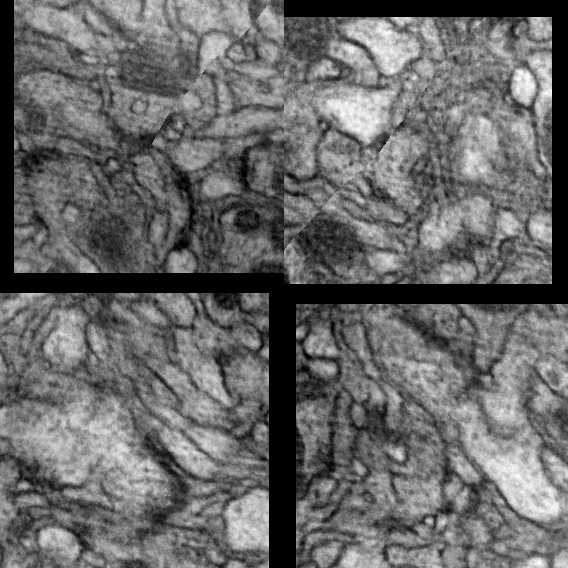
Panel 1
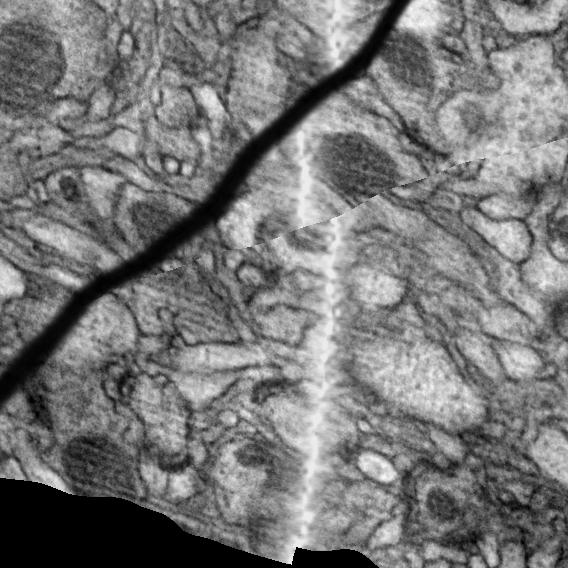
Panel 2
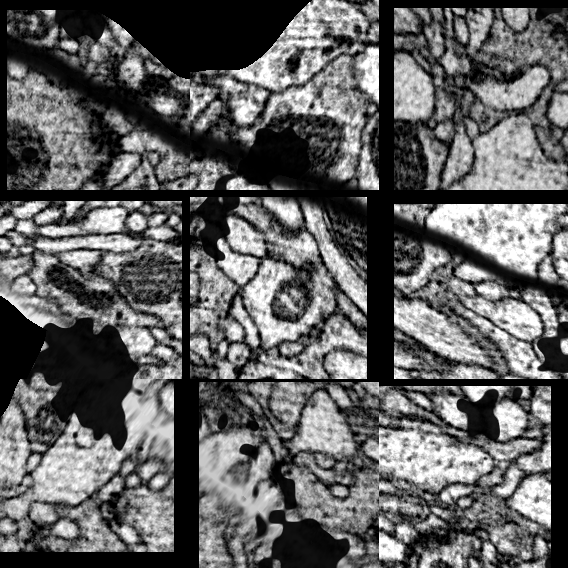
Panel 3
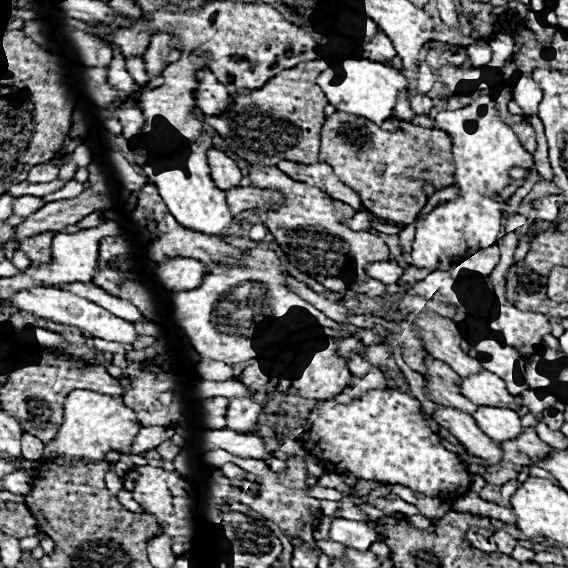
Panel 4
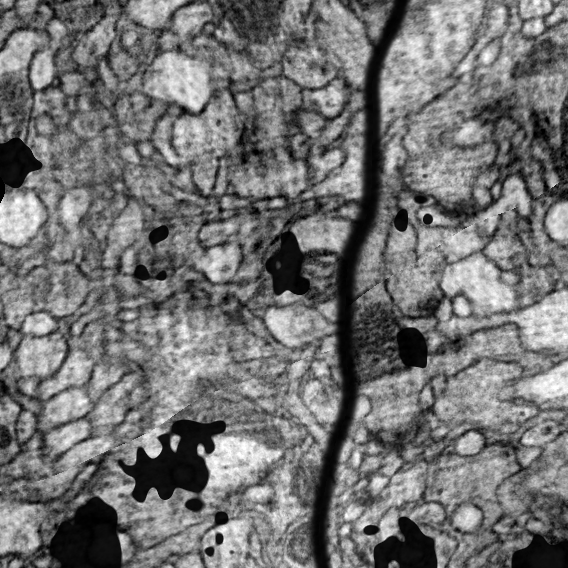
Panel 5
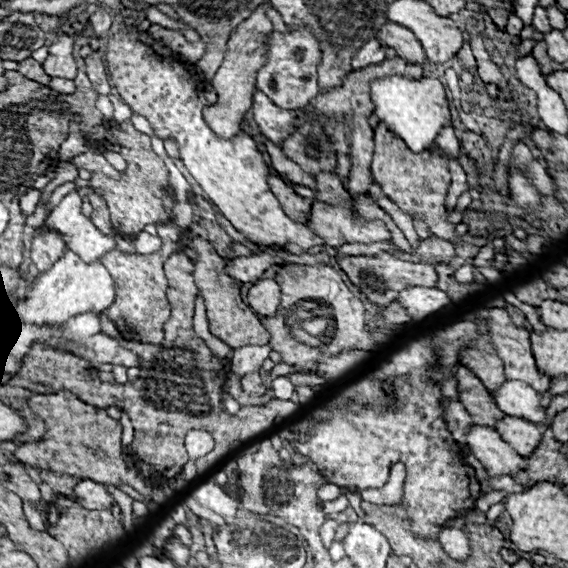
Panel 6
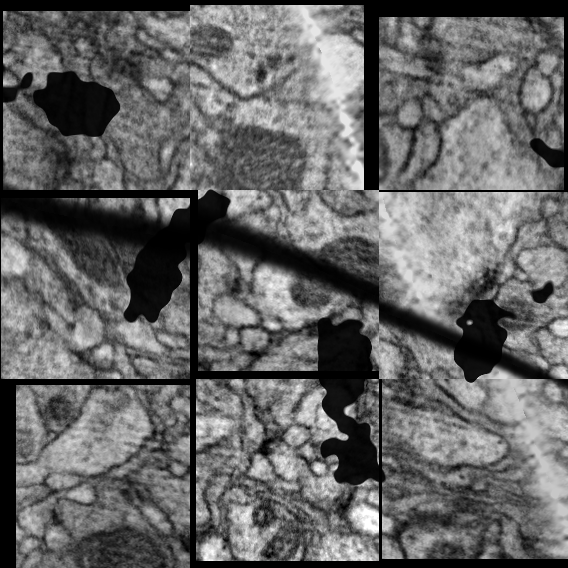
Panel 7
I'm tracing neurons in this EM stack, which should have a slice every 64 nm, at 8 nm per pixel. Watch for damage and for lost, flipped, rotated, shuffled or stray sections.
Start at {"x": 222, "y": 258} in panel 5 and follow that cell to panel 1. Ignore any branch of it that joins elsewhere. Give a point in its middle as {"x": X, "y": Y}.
{"x": 382, "y": 262}

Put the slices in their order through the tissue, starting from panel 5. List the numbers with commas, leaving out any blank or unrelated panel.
5, 6, 1, 4, 2, 3, 7

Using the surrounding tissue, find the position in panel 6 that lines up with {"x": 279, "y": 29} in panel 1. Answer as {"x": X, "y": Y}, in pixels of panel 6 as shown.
{"x": 296, "y": 363}

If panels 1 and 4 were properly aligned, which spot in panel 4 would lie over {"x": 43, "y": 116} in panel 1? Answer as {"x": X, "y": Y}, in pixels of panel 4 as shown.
{"x": 49, "y": 412}

